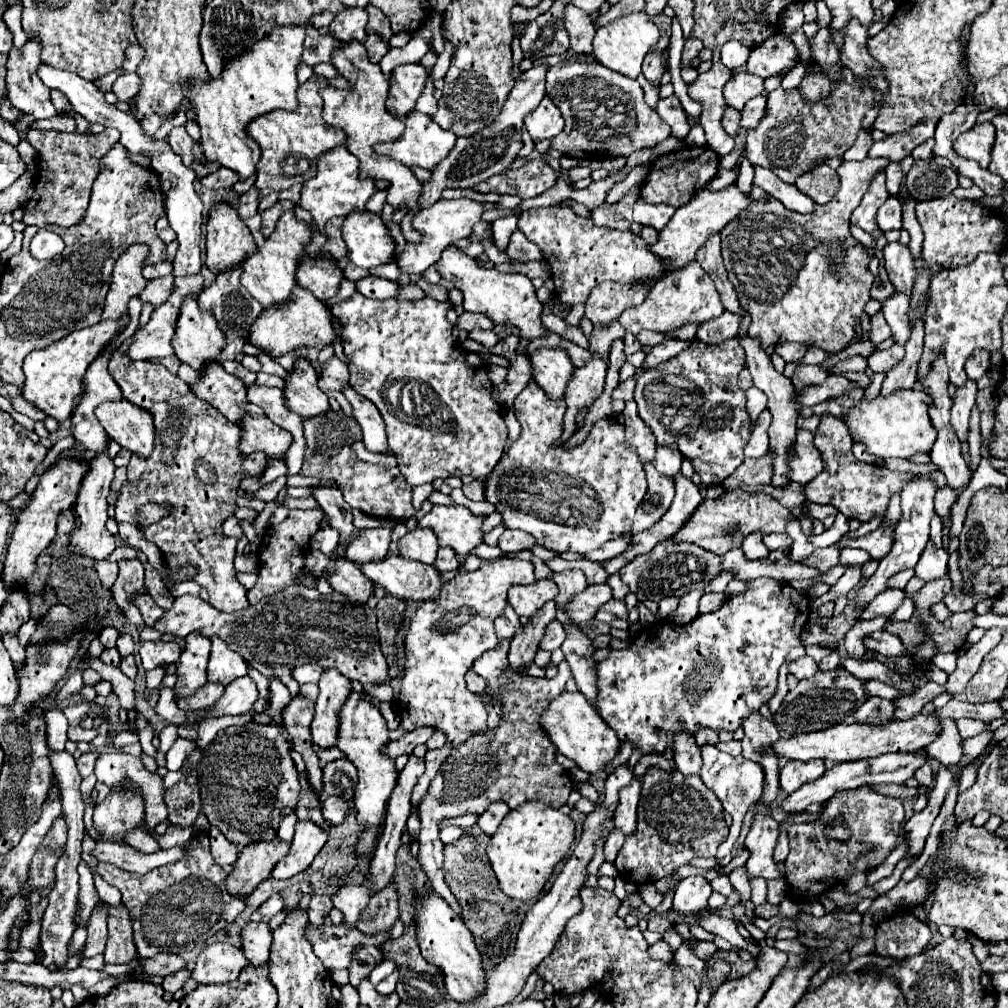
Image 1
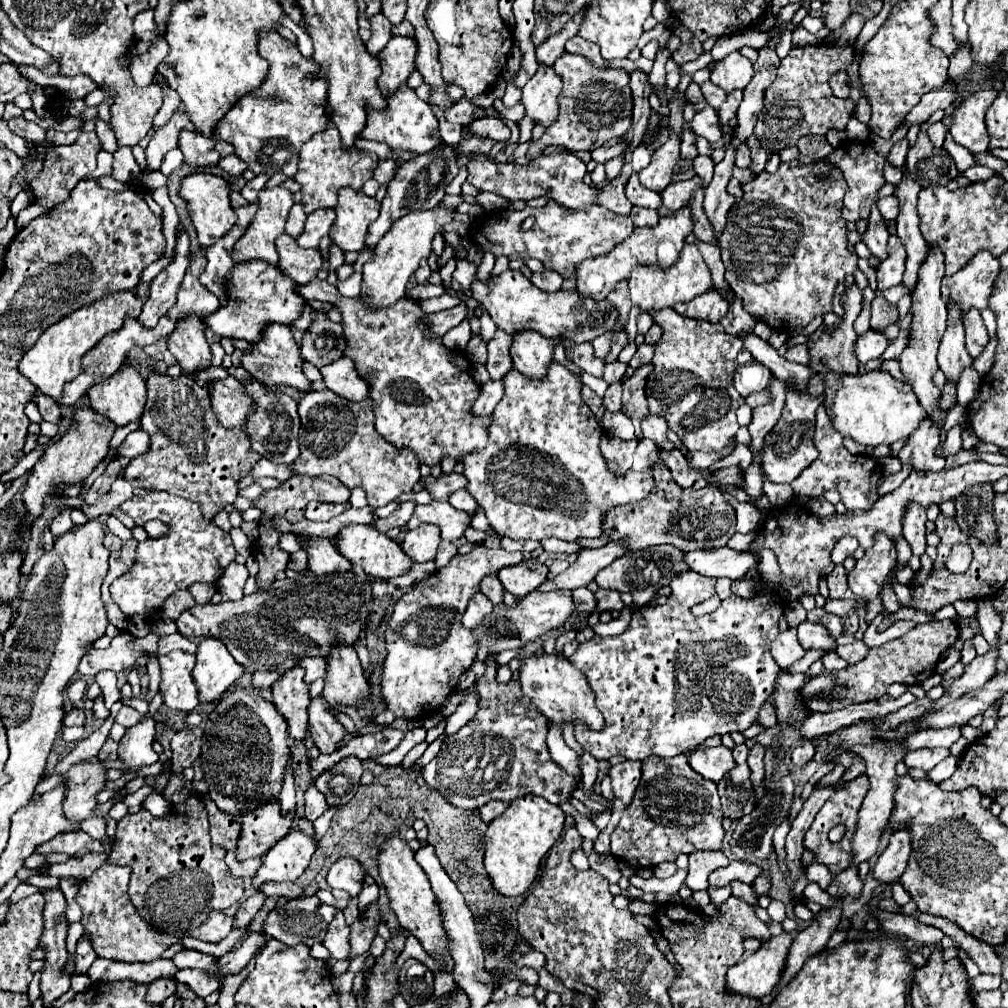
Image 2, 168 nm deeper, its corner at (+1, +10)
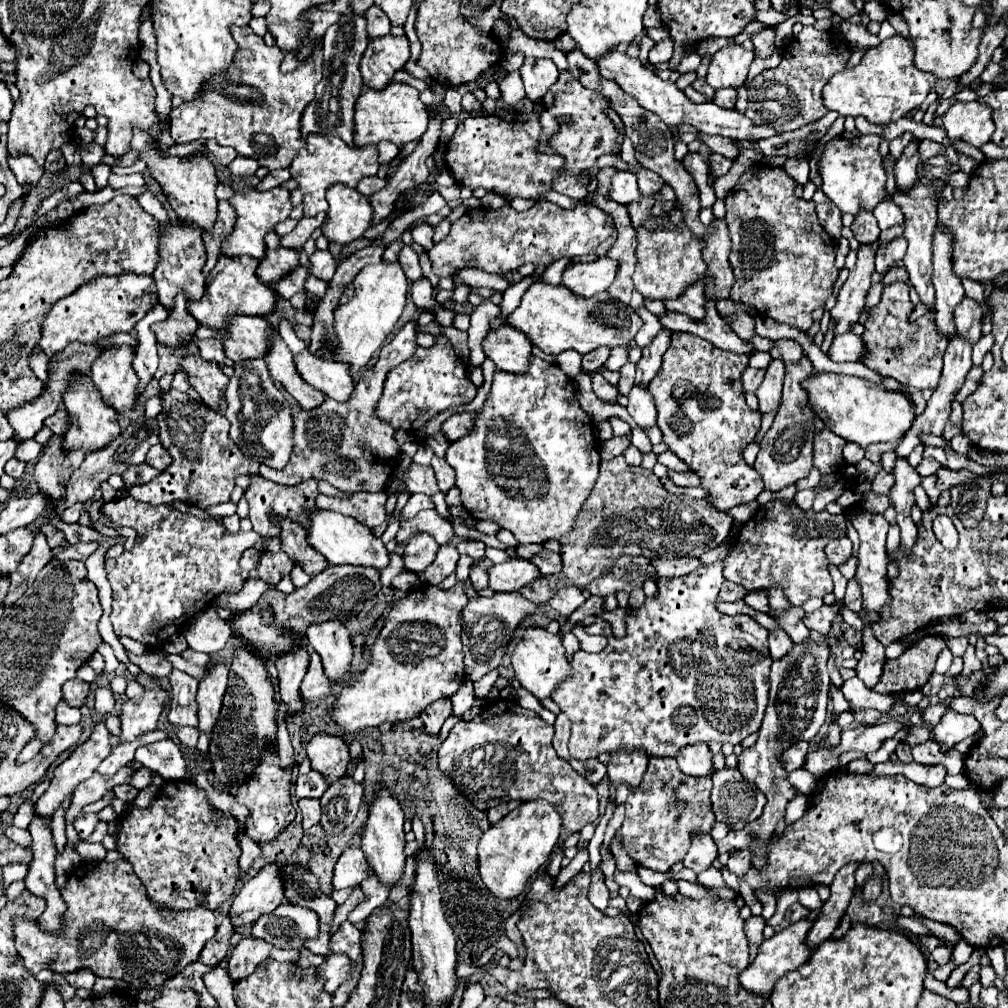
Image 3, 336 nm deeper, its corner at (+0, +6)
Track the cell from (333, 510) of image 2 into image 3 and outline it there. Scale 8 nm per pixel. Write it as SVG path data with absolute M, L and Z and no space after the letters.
M358 492L358 496L350 498L336 498L336 496L324 496L320 494L316 498L316 506L322 510L340 512L344 516L352 516L358 522L366 524L368 528L376 528L386 520L384 504L386 504L384 492Z

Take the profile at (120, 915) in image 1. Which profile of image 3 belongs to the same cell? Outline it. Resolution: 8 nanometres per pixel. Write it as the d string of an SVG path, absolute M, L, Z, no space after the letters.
M126 860L84 862L66 876L66 884L58 890L66 904L66 912L64 912L66 924L60 936L52 936L50 932L44 932L38 920L28 920L28 918L12 920L16 948L26 968L34 974L48 968L48 964L52 964L52 972L58 972L58 974L68 974L80 968L88 968L100 978L124 980L132 988L140 986L138 984L140 978L144 988L146 986L158 988L166 980L176 976L176 972L182 972L182 968L192 964L194 958L198 958L198 954L202 952L204 944L216 934L216 918L212 910L206 910L204 906L196 906L192 910L156 908L156 904L152 904L152 900L144 896L144 886L140 884L140 878L132 870L132 864L128 864Z

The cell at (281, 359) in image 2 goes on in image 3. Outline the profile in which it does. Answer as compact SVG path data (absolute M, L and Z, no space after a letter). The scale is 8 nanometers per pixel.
M236 316L236 320L228 320L226 332L224 354L234 362L262 358L268 350L268 338L272 336L270 324L258 316Z

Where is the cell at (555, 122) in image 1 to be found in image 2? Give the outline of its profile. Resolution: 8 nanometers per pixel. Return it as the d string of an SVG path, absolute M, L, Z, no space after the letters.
M539 66L537 74L523 86L521 104L525 106L525 116L545 128L551 126L559 114L559 94L561 78L553 68Z

